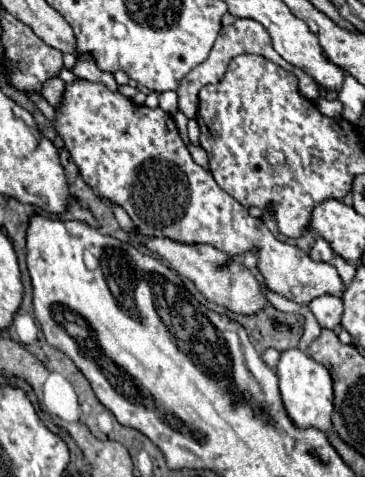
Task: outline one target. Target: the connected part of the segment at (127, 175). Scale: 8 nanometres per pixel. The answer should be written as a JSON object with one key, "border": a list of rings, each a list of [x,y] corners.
{"border":[[[76,80],[68,84],[64,92],[62,106],[56,110],[54,128],[62,136],[68,152],[72,154],[72,160],[80,168],[84,182],[100,196],[106,196],[114,204],[120,204],[142,234],[146,236],[162,234],[184,244],[212,244],[214,248],[220,248],[228,256],[240,256],[252,248],[258,248],[260,250],[258,268],[264,274],[268,288],[298,304],[310,304],[316,296],[322,294],[332,294],[338,298],[344,294],[346,286],[332,264],[314,262],[298,246],[276,240],[260,218],[250,216],[246,206],[242,206],[228,192],[224,192],[216,184],[214,176],[192,160],[190,152],[186,150],[180,138],[174,118],[166,114],[162,108],[150,110],[144,104],[138,106],[130,102],[126,96],[118,92],[110,92],[104,84]]]}

